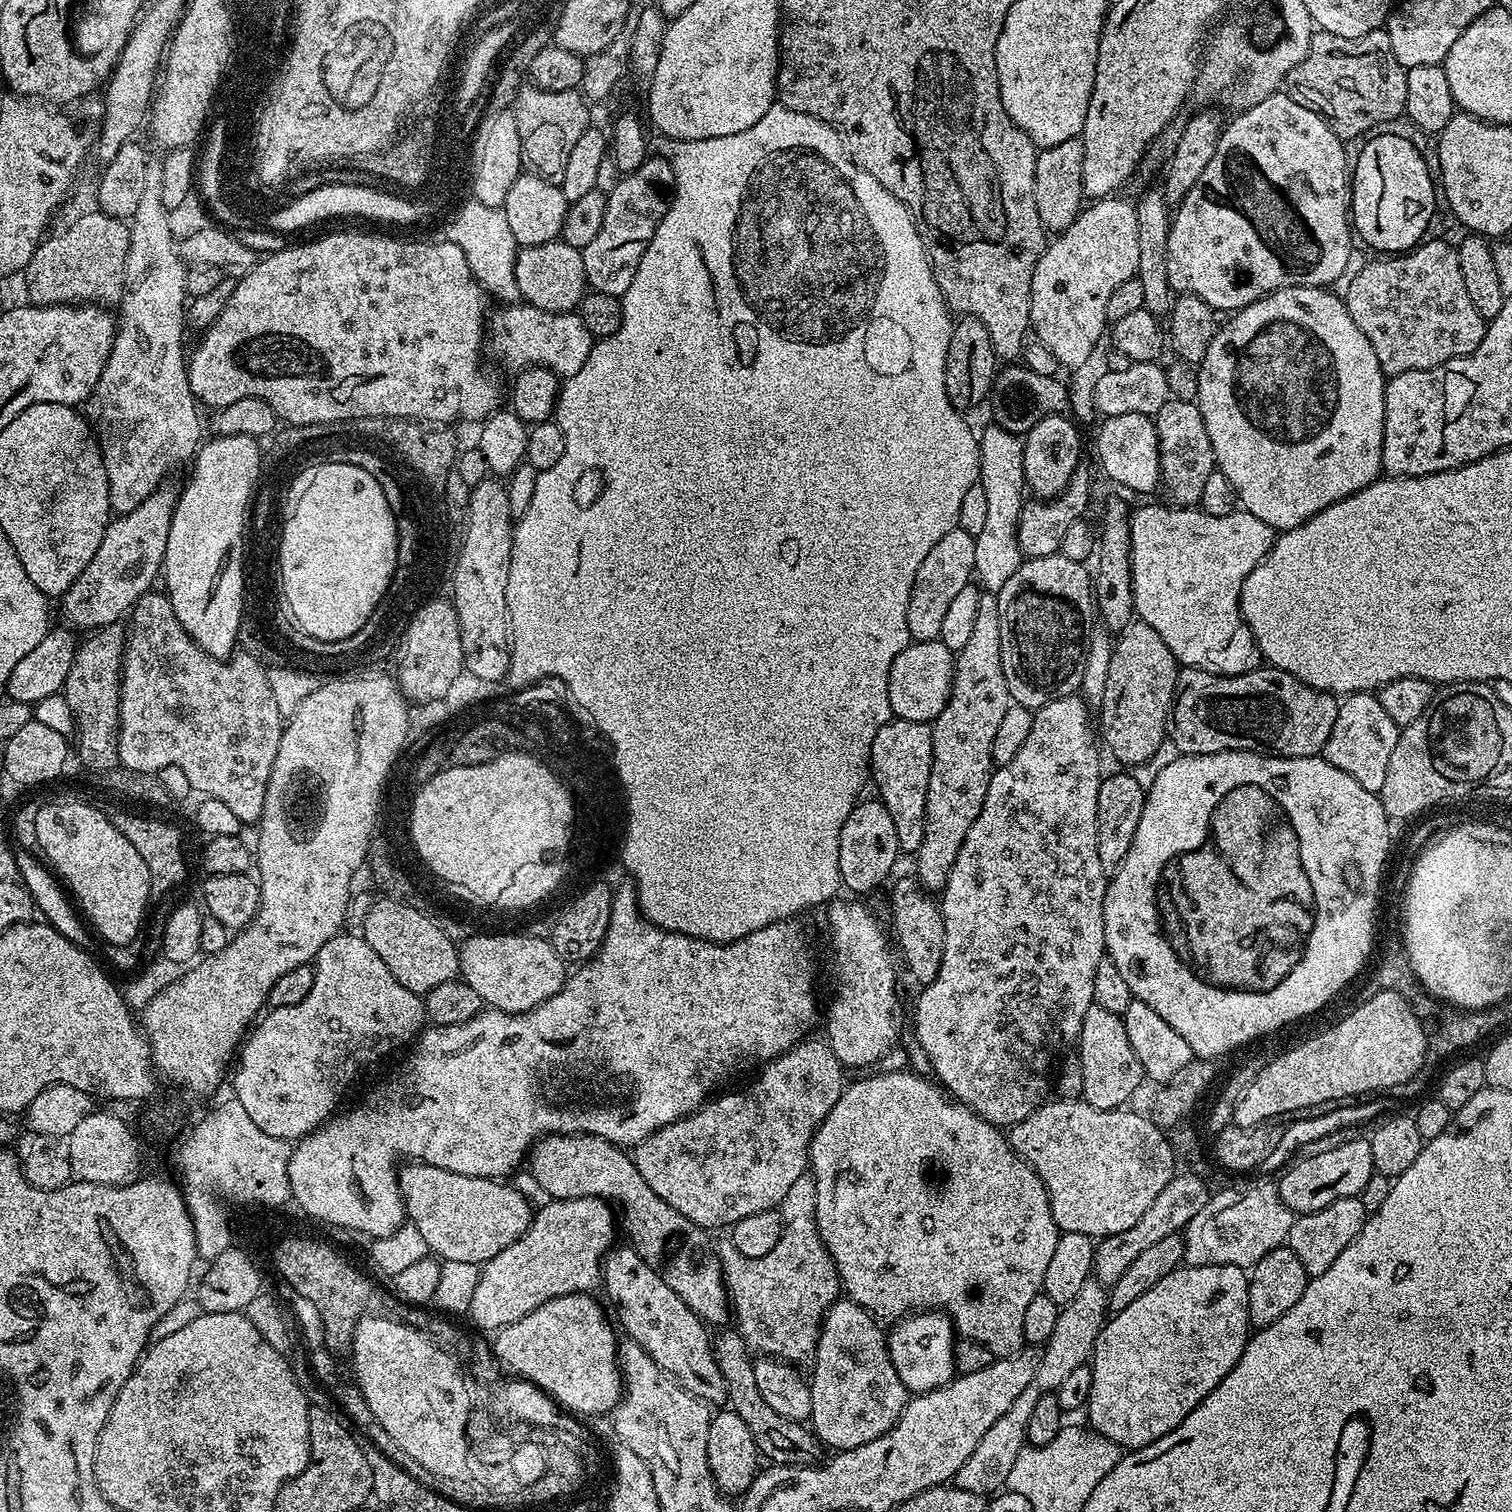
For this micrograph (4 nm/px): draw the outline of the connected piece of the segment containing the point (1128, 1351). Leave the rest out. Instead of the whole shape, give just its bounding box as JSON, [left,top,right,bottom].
[1086,1264,1250,1450]

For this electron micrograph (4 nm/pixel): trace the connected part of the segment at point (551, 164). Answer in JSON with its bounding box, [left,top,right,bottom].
[514,86,590,181]

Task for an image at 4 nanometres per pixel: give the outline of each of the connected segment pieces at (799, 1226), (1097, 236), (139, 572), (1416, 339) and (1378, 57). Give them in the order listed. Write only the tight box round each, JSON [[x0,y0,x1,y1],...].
[[714,1174,842,1366],[1028,198,1138,368],[60,484,178,630],[1342,240,1486,378],[1283,28,1408,142]]

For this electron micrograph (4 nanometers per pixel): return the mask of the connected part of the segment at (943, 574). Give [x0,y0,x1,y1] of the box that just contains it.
[906,526,978,640]

